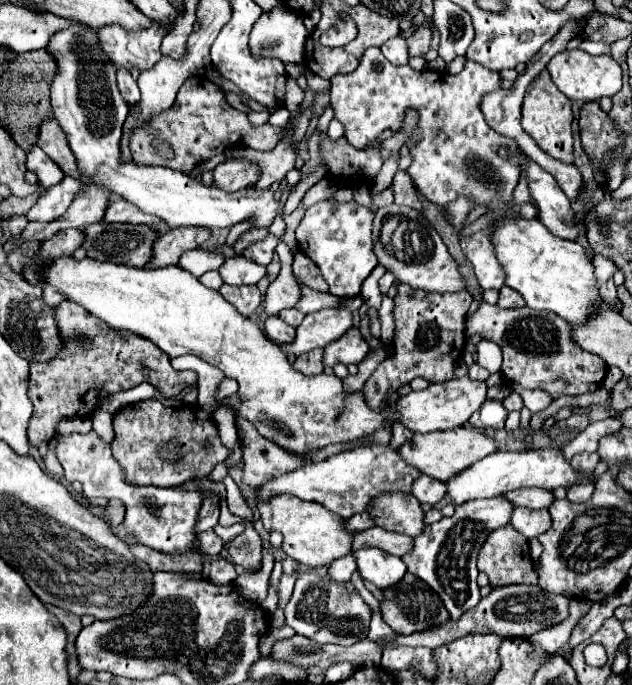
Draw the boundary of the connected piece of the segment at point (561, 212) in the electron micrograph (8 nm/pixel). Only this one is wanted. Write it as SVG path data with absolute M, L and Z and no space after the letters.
M519 154L519 166L521 172L527 174L529 192L537 204L539 220L555 234L565 240L573 240L577 236L577 230L573 226L567 226L571 216L569 198L563 194L559 184L553 180L551 174L547 174L539 164L529 160L525 154Z

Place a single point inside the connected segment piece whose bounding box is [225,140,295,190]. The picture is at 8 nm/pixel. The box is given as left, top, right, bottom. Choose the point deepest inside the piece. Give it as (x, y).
(274, 165)

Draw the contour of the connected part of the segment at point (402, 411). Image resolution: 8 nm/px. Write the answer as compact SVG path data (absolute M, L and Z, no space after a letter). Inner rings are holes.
M469 376L453 378L441 384L429 384L429 388L421 392L411 392L407 396L401 396L397 402L399 420L413 432L435 432L435 430L451 430L463 426L475 410L481 408L481 404L487 400L487 386L485 382L471 380Z

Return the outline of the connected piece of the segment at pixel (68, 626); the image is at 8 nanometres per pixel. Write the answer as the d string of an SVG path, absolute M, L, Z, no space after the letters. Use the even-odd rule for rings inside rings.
M47 604L47 610L51 610L55 614L55 618L63 624L63 628L67 632L67 642L75 642L79 630L83 628L81 626L81 618L75 616L75 614L71 614L71 612L67 612L67 610L63 610L63 608L57 608L53 604Z

